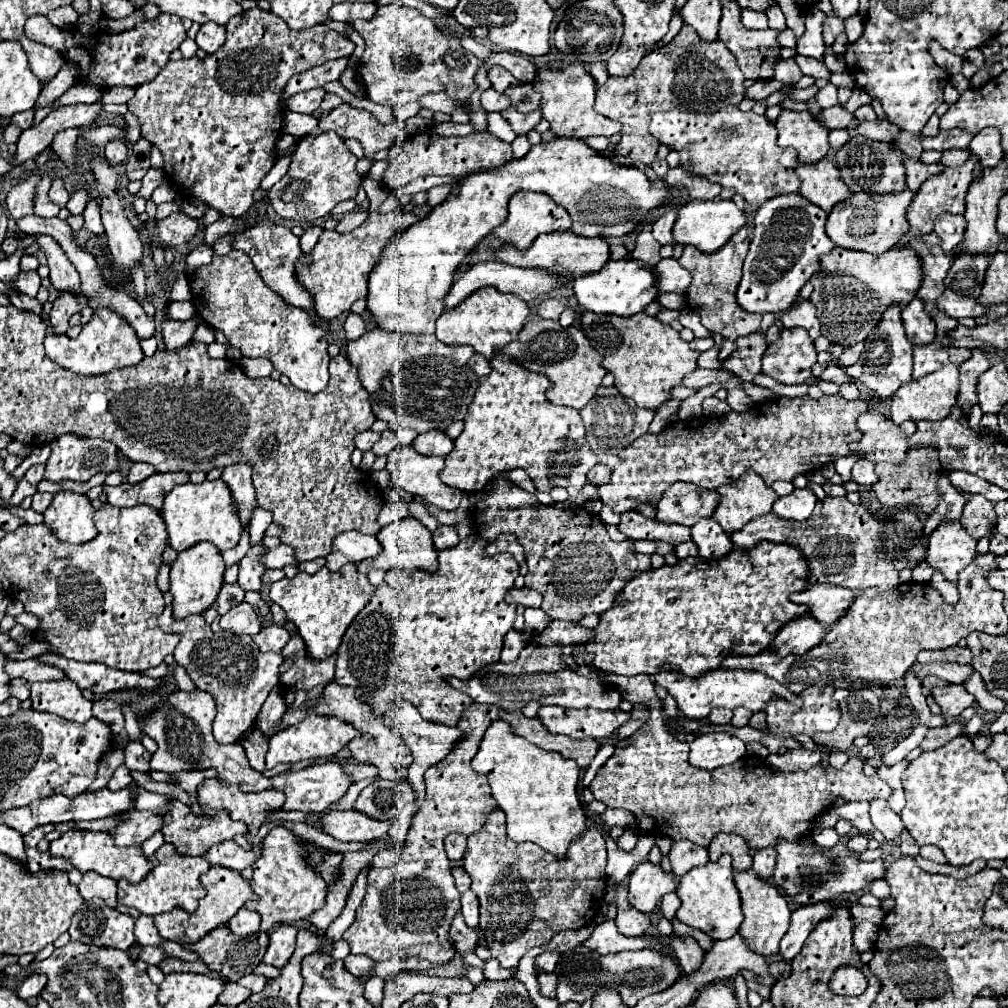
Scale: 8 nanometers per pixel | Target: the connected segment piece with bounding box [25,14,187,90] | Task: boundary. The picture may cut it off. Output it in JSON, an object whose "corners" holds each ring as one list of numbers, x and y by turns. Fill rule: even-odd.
{"corners":[[159,14,155,20,143,20,135,28,119,34,99,30,99,34,89,36,81,34,77,28,57,28,45,16,31,16,25,24,25,36,61,52,69,64,77,66,77,84,109,90,113,86,137,88,139,84,153,80,167,64,169,54,183,42,183,38,187,38,187,32,181,18,173,14]]}

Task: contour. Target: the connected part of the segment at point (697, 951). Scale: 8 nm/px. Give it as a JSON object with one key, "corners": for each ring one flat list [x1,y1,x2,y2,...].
{"corners":[[673,936,671,946,675,950,675,956,679,960,679,966,683,970,683,974,693,974,699,970,699,966,703,964,705,958,705,950,699,946,699,942,695,938,679,938]]}

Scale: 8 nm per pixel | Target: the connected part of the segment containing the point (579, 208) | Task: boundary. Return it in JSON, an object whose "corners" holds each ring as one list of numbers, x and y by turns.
{"corners":[[553,138,551,142,541,142,537,146,531,146,531,150,523,158,513,158,507,164,487,170,487,172,475,172,471,176,461,178,447,196,445,202,431,208,431,212,415,222,413,226,401,230,395,238,387,242,383,248,379,262,375,264,373,272,369,274,369,296,367,296,367,310,373,314,377,326,391,330,391,332,411,332,411,334,433,334,435,332,435,320,445,312,443,300,453,284,453,272,465,258,465,254,477,246,481,238,485,238,495,226,503,222,503,216,507,216,507,202,509,198,519,190,531,190,547,194,555,200,555,204,563,206,573,226,571,230,579,236,623,236,633,232,633,228,639,222,645,222,649,218,649,210,657,208,667,202,671,196,669,186,665,182,651,182,647,176,633,166,617,166,609,162,605,156,601,156,597,150,589,148,583,140,577,138]]}

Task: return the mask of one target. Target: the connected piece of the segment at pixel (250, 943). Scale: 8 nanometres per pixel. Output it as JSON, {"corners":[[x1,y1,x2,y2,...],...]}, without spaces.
{"corners":[[219,926,219,928,213,928,211,932,207,932,201,940,197,940,193,944,185,944,185,948,197,952,199,958,211,970,217,970,223,976,227,976,231,982,237,982,241,976,251,974,261,964,263,954,267,950,267,944,269,944,267,932,255,932,251,936,237,936,235,932,231,932,229,926]]}

